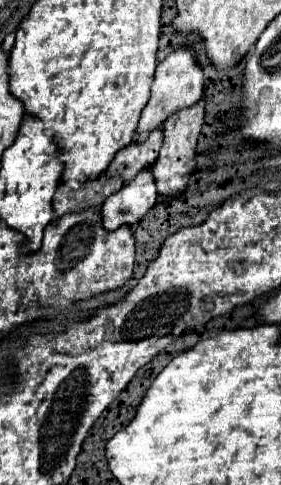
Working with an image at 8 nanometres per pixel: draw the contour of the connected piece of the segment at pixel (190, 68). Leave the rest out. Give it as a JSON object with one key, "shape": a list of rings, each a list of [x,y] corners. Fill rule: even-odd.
{"shape":[[[181,46],[175,48],[163,62],[157,64],[155,76],[153,76],[153,86],[151,86],[151,100],[147,102],[145,110],[141,112],[139,126],[137,126],[137,140],[145,140],[147,134],[153,128],[159,128],[167,116],[179,108],[193,106],[201,96],[203,96],[205,84],[203,84],[203,70],[195,58],[195,50],[191,46]]]}

